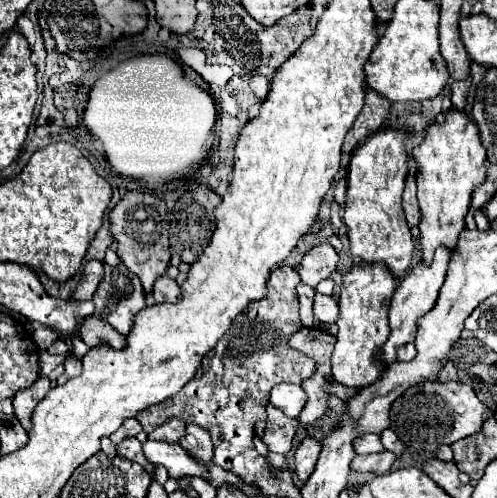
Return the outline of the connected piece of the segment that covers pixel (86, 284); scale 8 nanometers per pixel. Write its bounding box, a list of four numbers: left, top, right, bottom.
[72,260,104,300]

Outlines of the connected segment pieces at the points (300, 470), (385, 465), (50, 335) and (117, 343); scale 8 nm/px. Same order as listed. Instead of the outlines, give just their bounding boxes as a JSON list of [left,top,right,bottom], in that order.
[[294,436,320,482],[350,450,394,474],[34,326,60,350],[78,314,124,348]]

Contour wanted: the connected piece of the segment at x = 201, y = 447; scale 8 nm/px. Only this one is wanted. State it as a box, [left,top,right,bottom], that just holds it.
[180,424,212,462]

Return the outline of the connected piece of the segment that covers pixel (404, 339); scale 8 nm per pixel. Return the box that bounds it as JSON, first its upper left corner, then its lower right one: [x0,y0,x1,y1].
[382,246,452,364]

